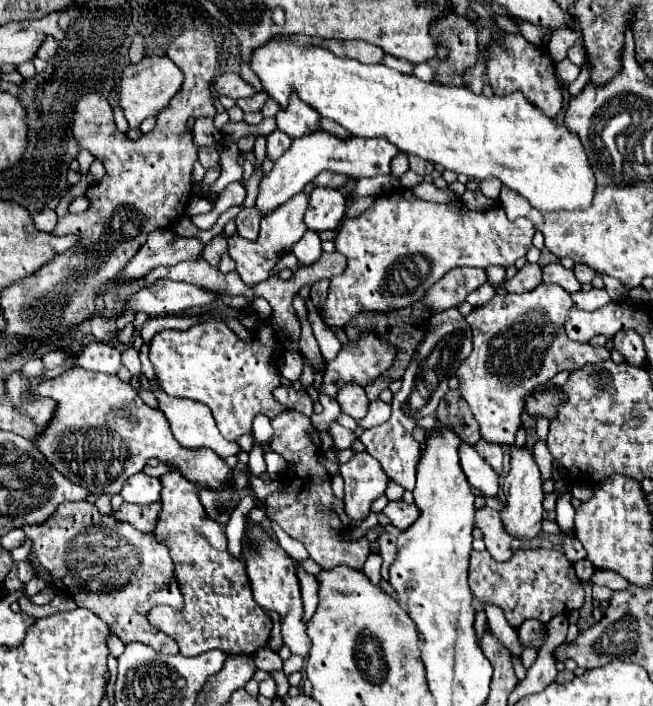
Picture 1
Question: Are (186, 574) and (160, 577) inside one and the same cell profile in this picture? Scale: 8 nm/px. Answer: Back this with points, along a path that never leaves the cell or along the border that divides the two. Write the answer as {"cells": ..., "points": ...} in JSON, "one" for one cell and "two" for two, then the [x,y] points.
{"cells":"two","points":[[157,538],[159,542],[168,546],[171,558],[174,560],[175,576],[184,598],[184,606],[178,609],[167,605],[156,605],[148,615]]}

